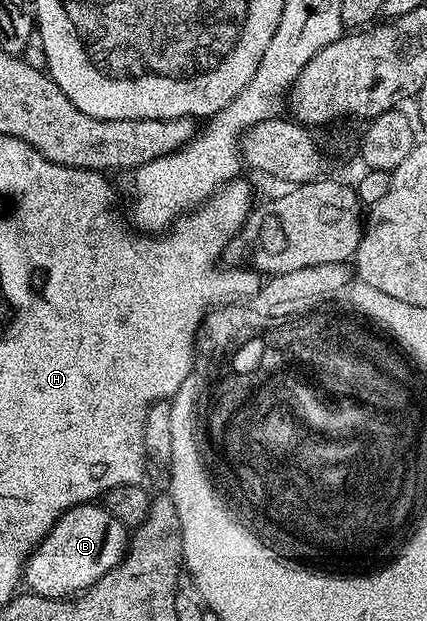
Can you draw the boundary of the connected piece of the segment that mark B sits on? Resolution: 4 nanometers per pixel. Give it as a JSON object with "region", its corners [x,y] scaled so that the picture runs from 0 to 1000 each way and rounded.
{"region":[[[239,812],[173,815],[152,823],[124,844],[119,855],[84,879],[59,913],[59,944],[70,955],[112,960],[176,960],[201,953],[246,921],[255,921],[297,890],[302,853],[255,826]]]}

